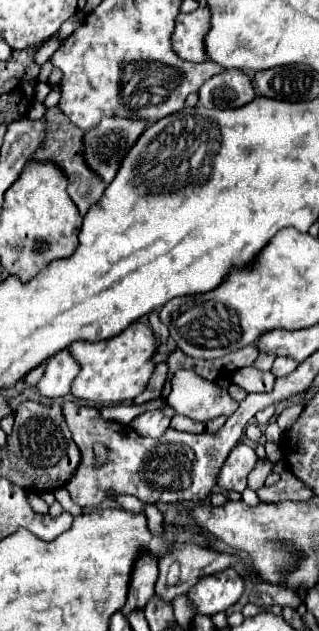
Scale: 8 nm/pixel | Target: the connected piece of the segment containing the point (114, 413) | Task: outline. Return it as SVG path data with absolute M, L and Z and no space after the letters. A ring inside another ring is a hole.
M154 400L148 404L140 404L140 406L126 406L126 404L118 404L118 406L102 406L100 408L100 416L106 420L114 420L114 422L122 422L128 424L134 416L148 412L148 410L156 410L162 408L166 402L164 400Z

